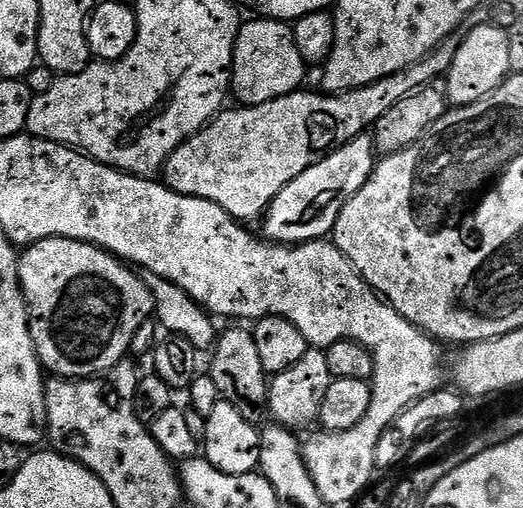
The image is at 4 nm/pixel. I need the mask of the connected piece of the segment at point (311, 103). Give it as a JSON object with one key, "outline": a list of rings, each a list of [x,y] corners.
{"outline":[[[451,36],[437,46],[427,58],[420,59],[408,69],[396,72],[384,80],[376,80],[364,88],[345,90],[342,94],[302,94],[295,92],[272,100],[268,104],[259,106],[242,106],[238,110],[226,108],[218,117],[203,126],[197,134],[191,136],[187,142],[180,144],[176,152],[166,162],[164,167],[165,185],[175,190],[177,194],[199,197],[224,208],[234,218],[247,220],[246,218],[261,219],[270,209],[270,202],[281,190],[300,172],[308,172],[308,168],[322,162],[332,151],[344,145],[348,140],[367,133],[392,108],[399,100],[404,100],[412,92],[416,92],[421,86],[428,86],[445,79],[446,74],[452,68],[452,60],[458,51],[459,39]]]}

